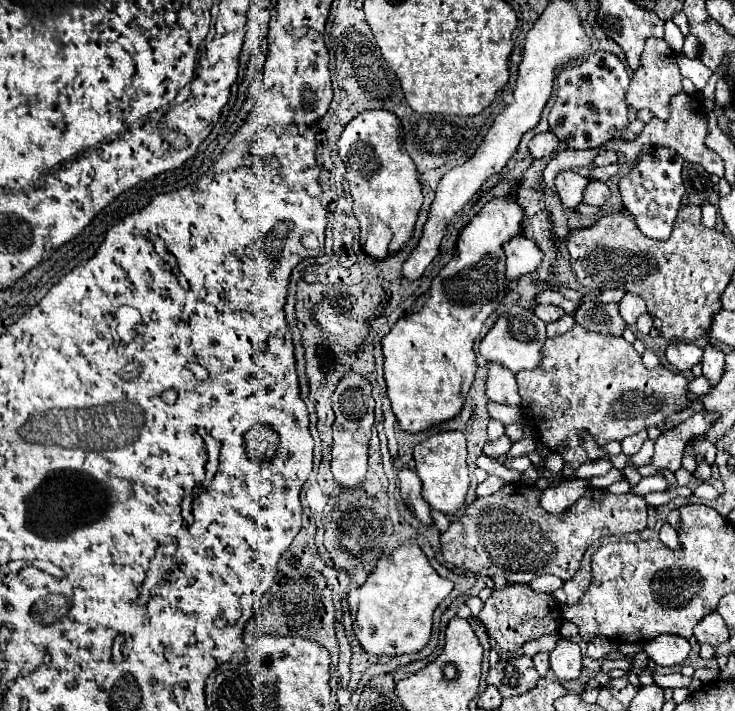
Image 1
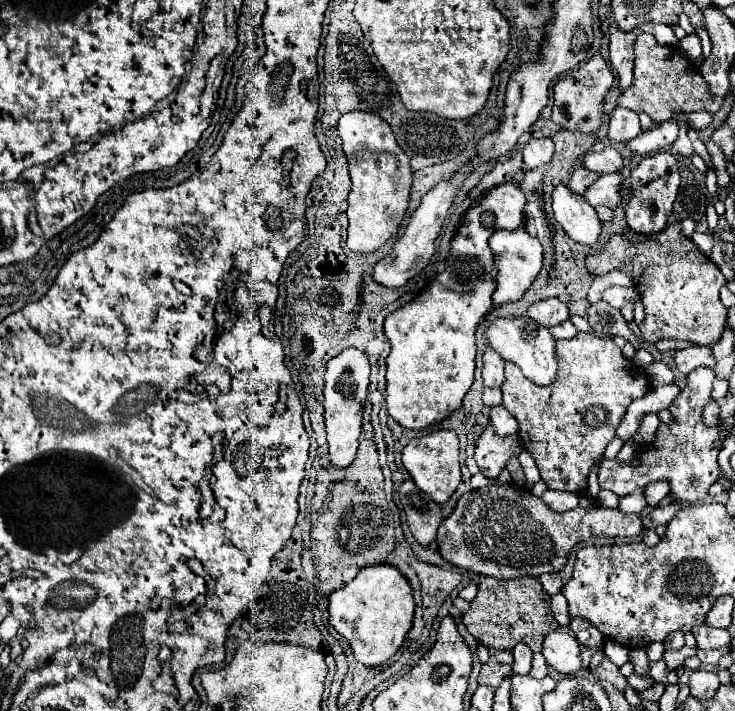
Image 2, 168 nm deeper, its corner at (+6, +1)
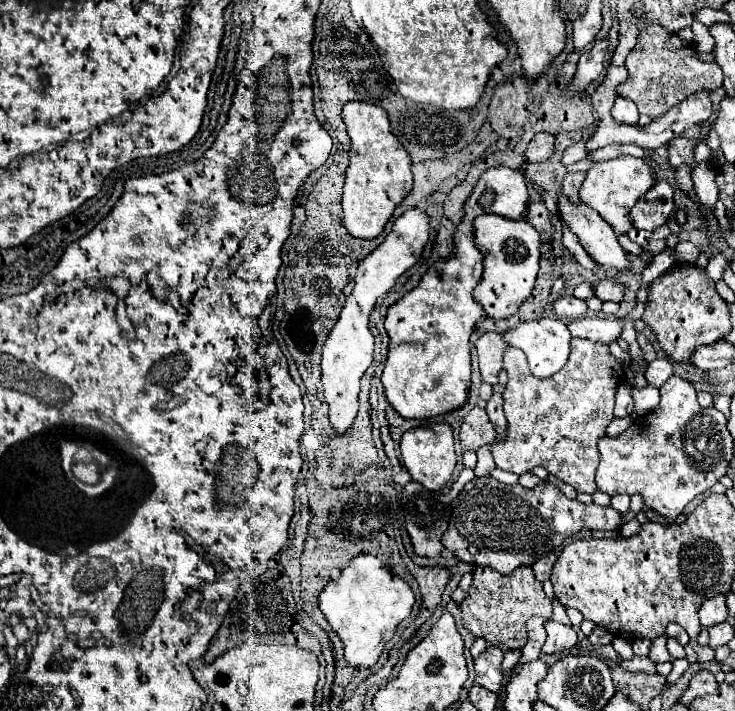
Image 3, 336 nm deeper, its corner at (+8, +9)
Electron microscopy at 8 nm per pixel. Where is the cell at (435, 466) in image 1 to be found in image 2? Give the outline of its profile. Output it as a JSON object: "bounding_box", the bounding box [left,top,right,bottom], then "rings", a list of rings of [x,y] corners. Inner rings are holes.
{"bounding_box":[402,431,460,503],"rings":[[[434,431],[430,435],[412,439],[402,449],[402,465],[410,473],[416,487],[428,493],[436,503],[444,503],[460,483],[460,461],[458,461],[458,437],[454,431]]]}

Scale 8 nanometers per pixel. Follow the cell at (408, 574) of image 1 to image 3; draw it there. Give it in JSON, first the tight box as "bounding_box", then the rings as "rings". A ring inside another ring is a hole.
{"bounding_box":[318,553,414,667],"rings":[[[364,553],[354,557],[342,575],[322,589],[318,601],[330,627],[344,641],[346,663],[354,667],[372,667],[382,655],[386,643],[394,637],[398,623],[410,615],[414,593],[408,583],[390,573],[378,557]]]}

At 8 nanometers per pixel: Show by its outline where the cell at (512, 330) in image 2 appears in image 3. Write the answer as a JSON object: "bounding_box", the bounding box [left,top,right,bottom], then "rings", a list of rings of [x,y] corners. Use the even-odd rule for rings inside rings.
{"bounding_box":[502,317,570,379],"rings":[[[542,317],[542,319],[534,319],[534,321],[524,321],[518,323],[514,329],[502,333],[504,341],[512,347],[518,347],[526,353],[528,357],[528,365],[534,377],[538,379],[546,379],[552,377],[554,373],[558,373],[566,361],[568,361],[568,353],[570,353],[570,331],[566,327],[566,323],[562,323],[560,319],[552,319],[552,317]]]}

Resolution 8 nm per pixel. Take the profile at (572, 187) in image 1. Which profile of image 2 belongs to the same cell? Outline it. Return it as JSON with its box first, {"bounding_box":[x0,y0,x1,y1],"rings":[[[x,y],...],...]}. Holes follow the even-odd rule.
{"bounding_box":[552,185,602,247],"rings":[[[558,185],[552,193],[552,209],[554,219],[562,225],[562,229],[572,241],[584,247],[598,245],[602,233],[602,221],[598,219],[596,209],[588,205],[584,197],[572,193],[566,185]]]}

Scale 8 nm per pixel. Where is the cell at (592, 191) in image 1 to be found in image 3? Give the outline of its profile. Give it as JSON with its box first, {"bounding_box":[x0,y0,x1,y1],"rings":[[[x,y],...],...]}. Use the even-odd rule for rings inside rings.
{"bounding_box":[580,157,656,233],"rings":[[[620,157],[612,161],[600,161],[600,163],[592,163],[592,167],[588,169],[586,181],[580,187],[580,199],[592,209],[596,209],[612,225],[616,233],[628,233],[632,227],[628,211],[634,207],[636,199],[644,195],[648,187],[652,187],[654,181],[656,181],[654,171],[644,159]]]}

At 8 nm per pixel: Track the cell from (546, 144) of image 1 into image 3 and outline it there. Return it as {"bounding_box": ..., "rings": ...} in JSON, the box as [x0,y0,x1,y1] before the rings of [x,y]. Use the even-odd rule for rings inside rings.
{"bounding_box":[526,133,554,161],"rings":[[[538,133],[526,147],[528,161],[546,161],[554,153],[554,135],[552,133]]]}

